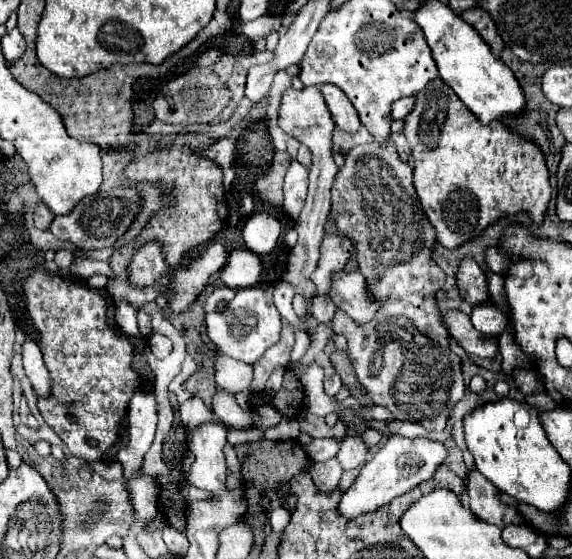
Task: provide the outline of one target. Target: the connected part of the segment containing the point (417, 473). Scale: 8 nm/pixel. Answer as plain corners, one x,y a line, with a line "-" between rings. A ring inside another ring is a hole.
388,434
388,442
374,454
374,458
360,470
360,476
354,480
354,484
344,492
338,506
340,514
346,518
356,518
388,504
396,496
410,492
418,484
430,480
446,456
448,450
442,442
430,440
426,436
406,438
400,434

